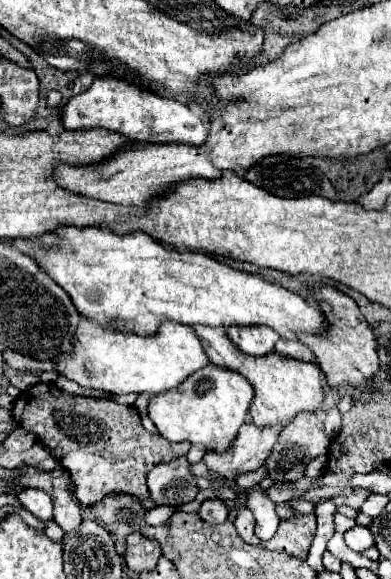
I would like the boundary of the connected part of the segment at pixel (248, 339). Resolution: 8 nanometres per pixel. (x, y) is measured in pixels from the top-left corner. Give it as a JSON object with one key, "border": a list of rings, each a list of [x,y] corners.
{"border":[[[230,326],[226,334],[242,352],[250,356],[266,356],[274,352],[274,344],[280,338],[276,330],[268,330],[268,326]]]}

